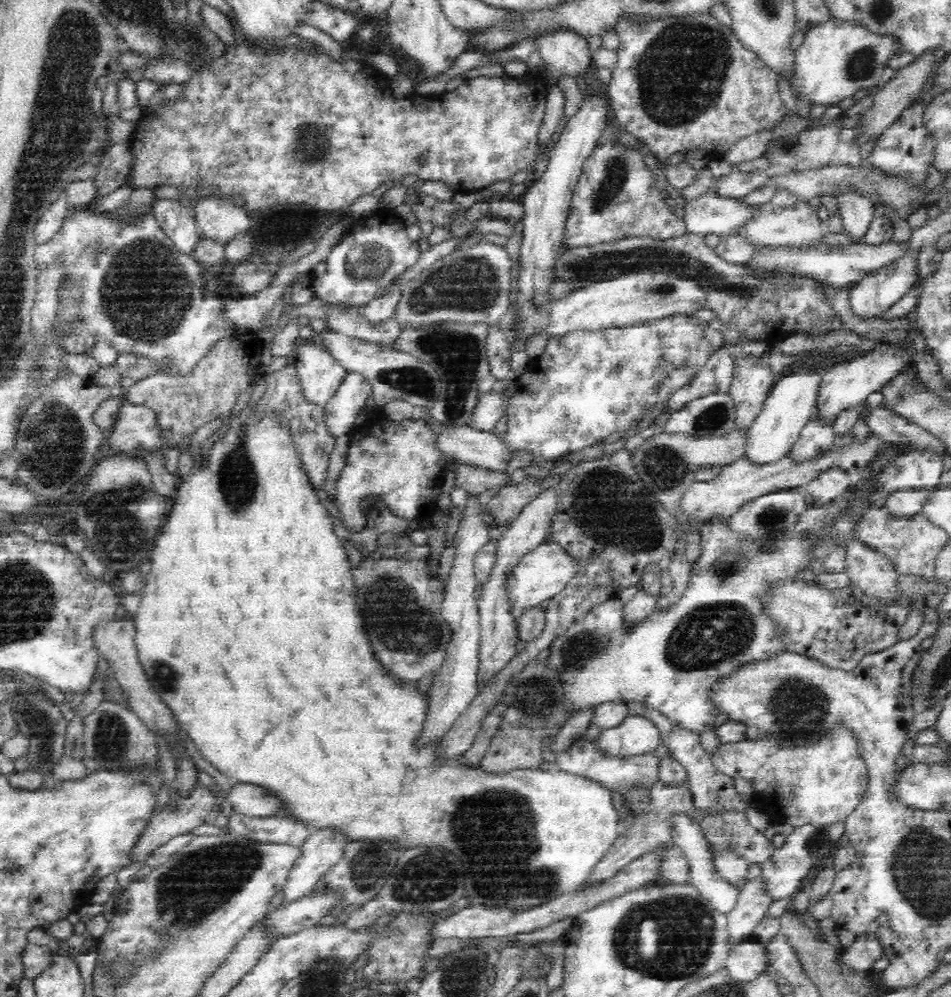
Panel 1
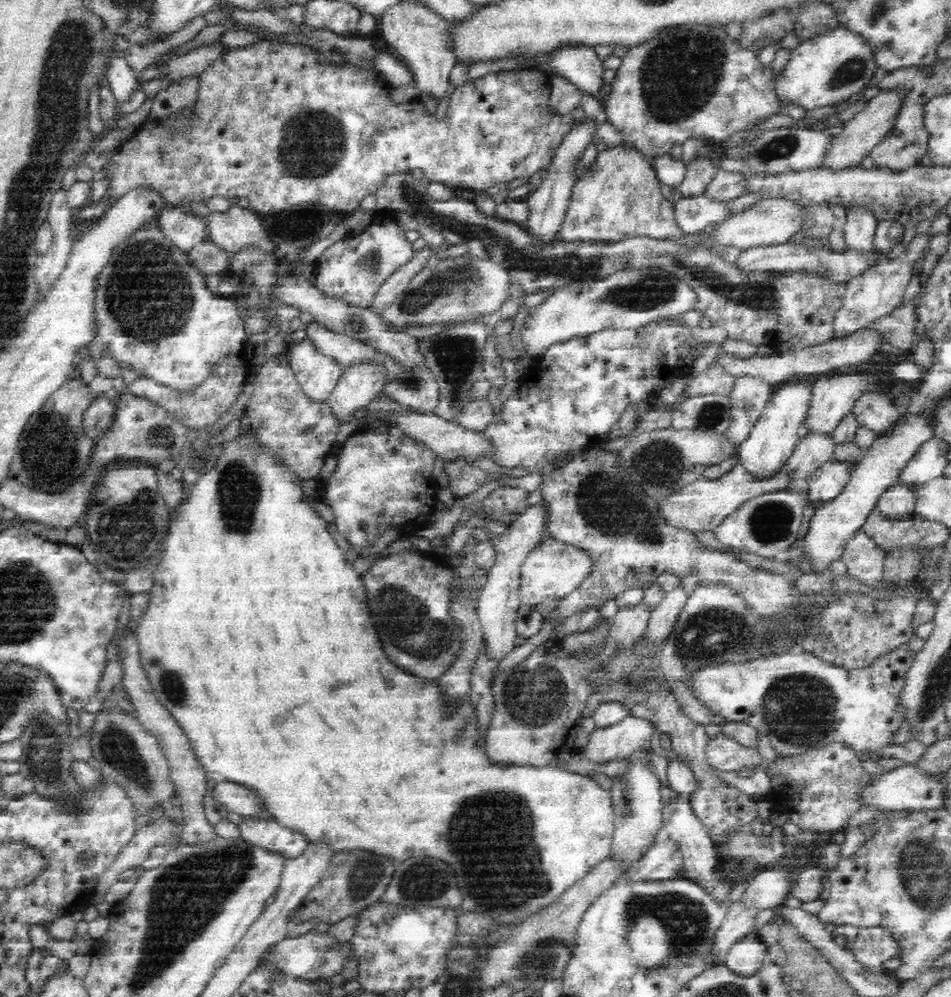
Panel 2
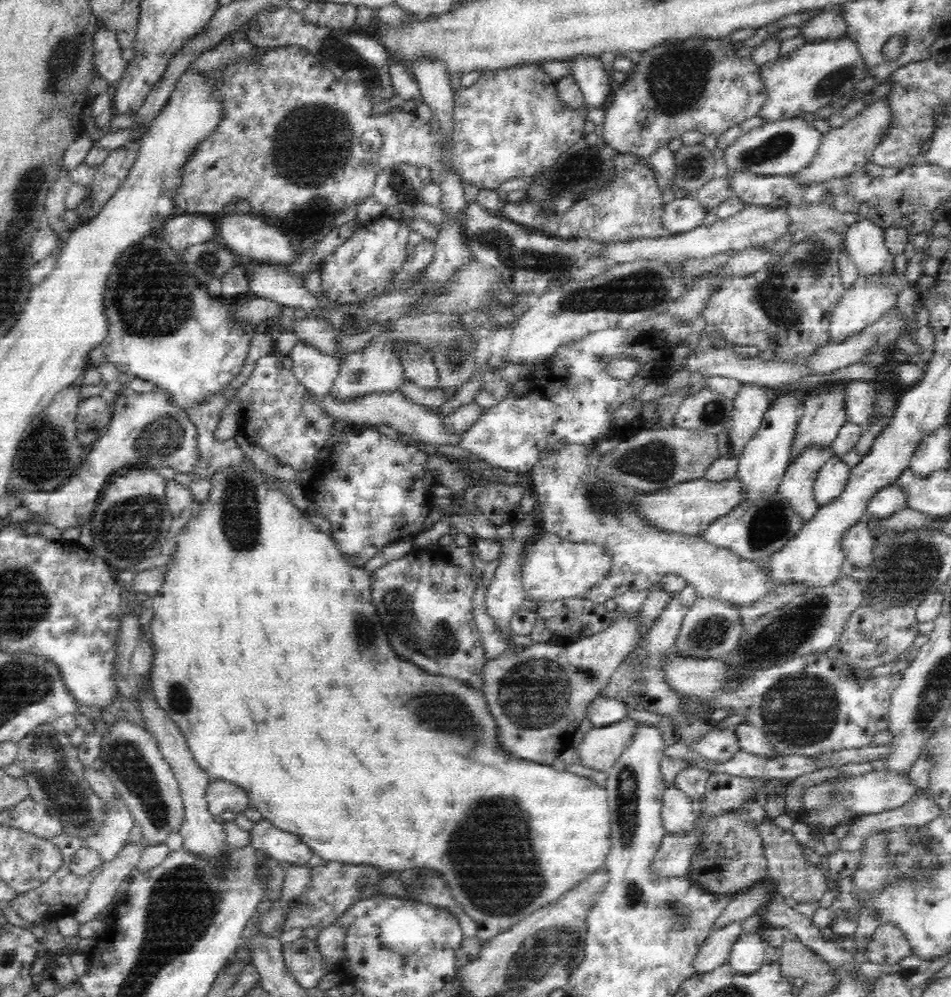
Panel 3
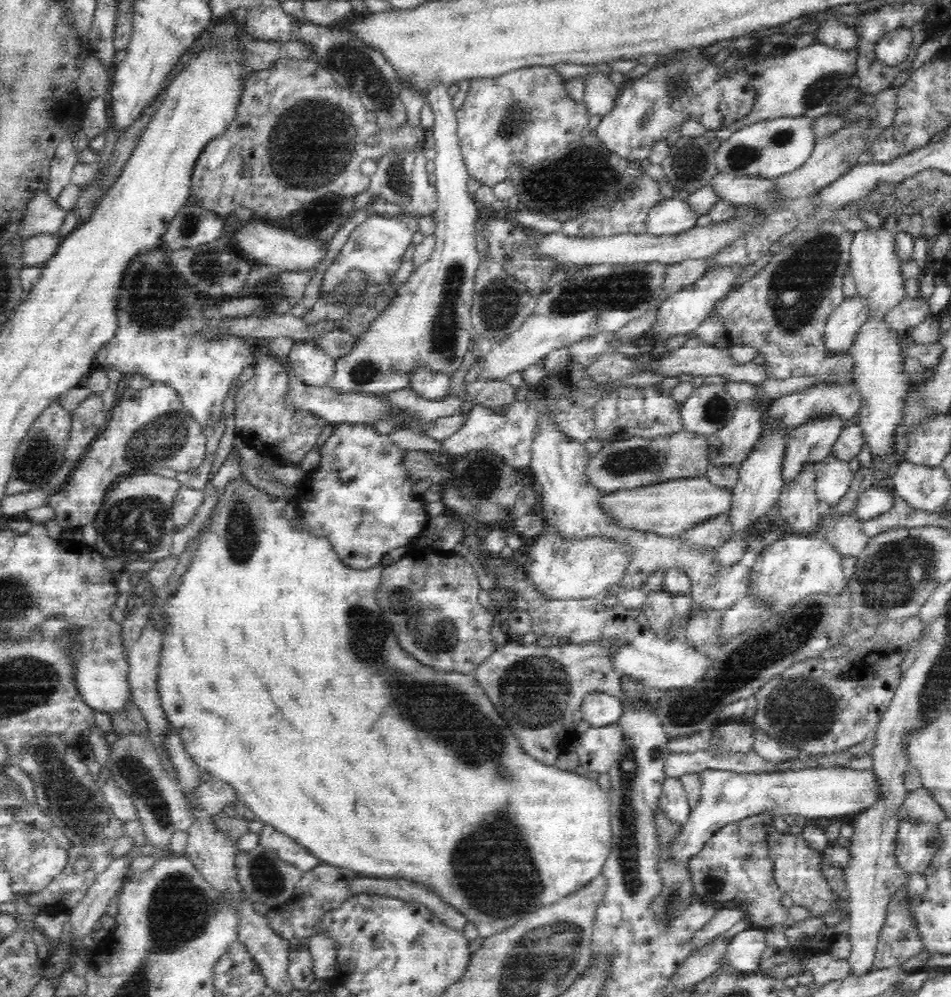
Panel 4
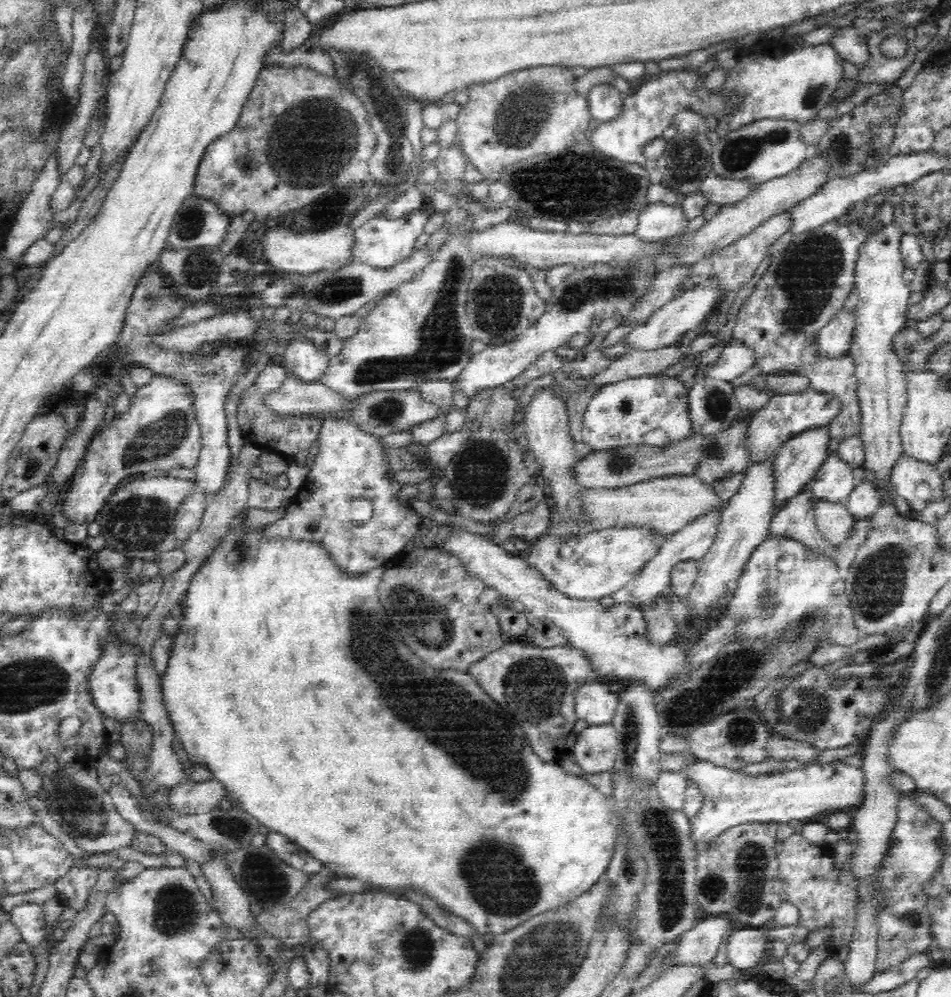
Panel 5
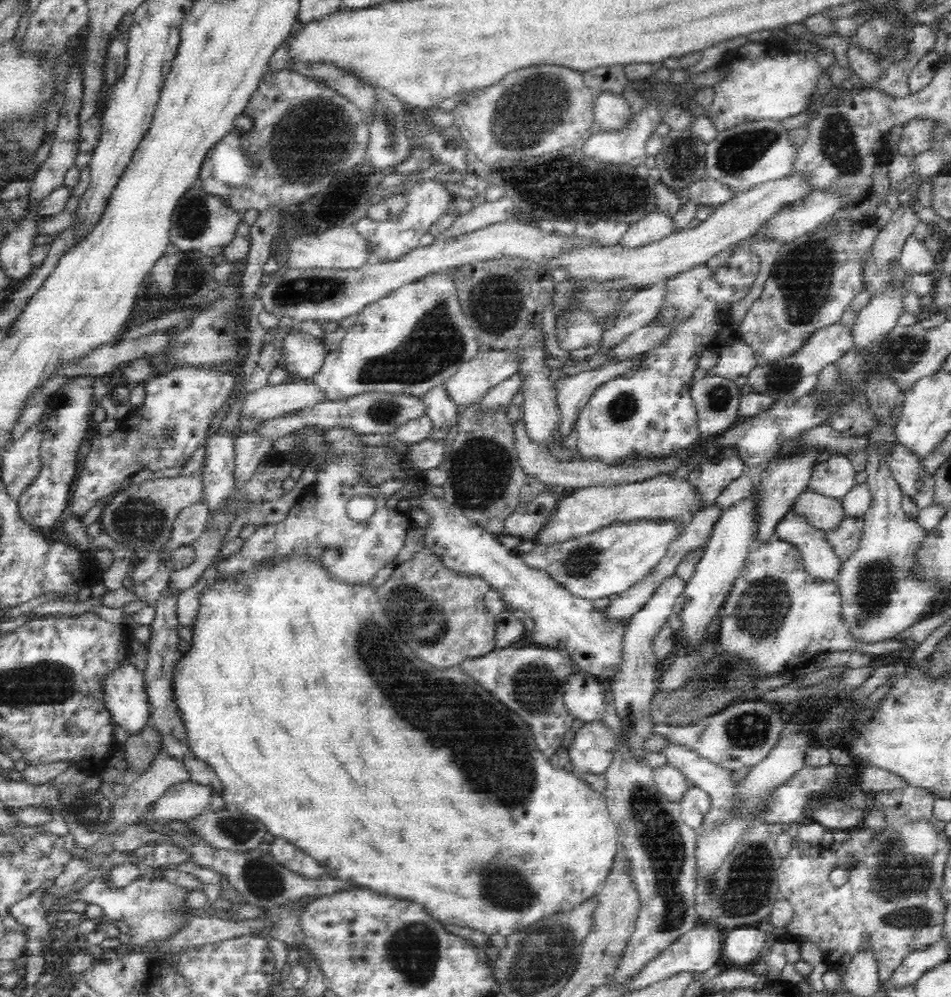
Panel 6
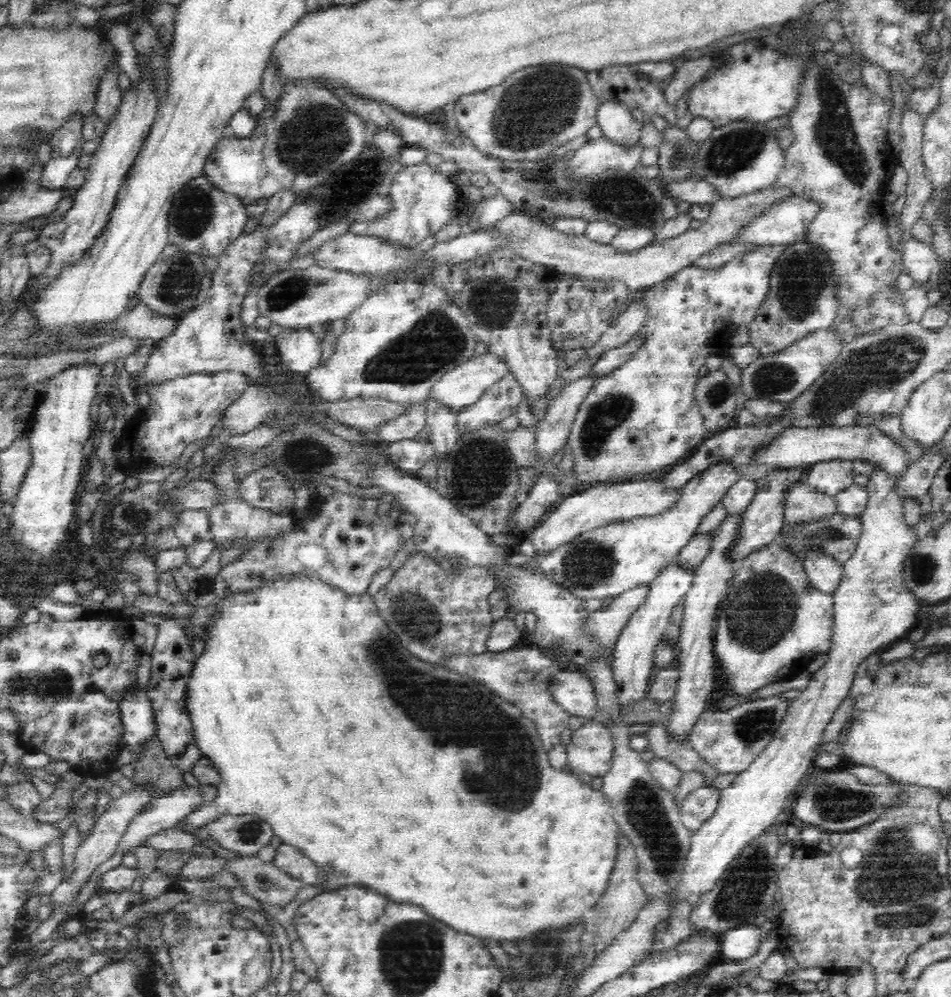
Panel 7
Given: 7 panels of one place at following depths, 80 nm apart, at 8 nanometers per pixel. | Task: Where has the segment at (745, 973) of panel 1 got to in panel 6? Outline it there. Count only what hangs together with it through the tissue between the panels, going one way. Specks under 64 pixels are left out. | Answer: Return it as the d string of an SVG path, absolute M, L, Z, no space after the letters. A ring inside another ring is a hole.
M742 926L728 931L723 940L722 955L733 963L733 967L748 969L752 964L760 961L760 952L766 942L766 933L758 926Z

